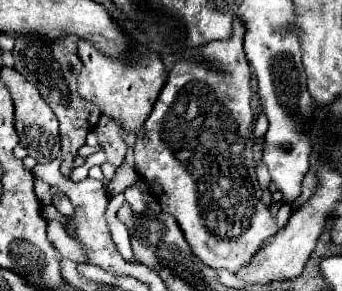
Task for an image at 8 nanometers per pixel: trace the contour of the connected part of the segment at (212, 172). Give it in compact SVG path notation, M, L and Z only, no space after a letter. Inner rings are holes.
M235 16L229 40L209 42L193 50L193 58L181 58L175 62L167 84L145 122L145 134L137 136L135 144L137 170L147 182L151 182L151 194L155 194L161 210L179 220L185 240L203 264L215 270L225 268L229 272L237 272L243 264L249 264L263 240L279 230L269 208L261 202L263 190L255 178L251 138L255 114L251 108L251 72L243 52L243 34L245 26L241 18Z

